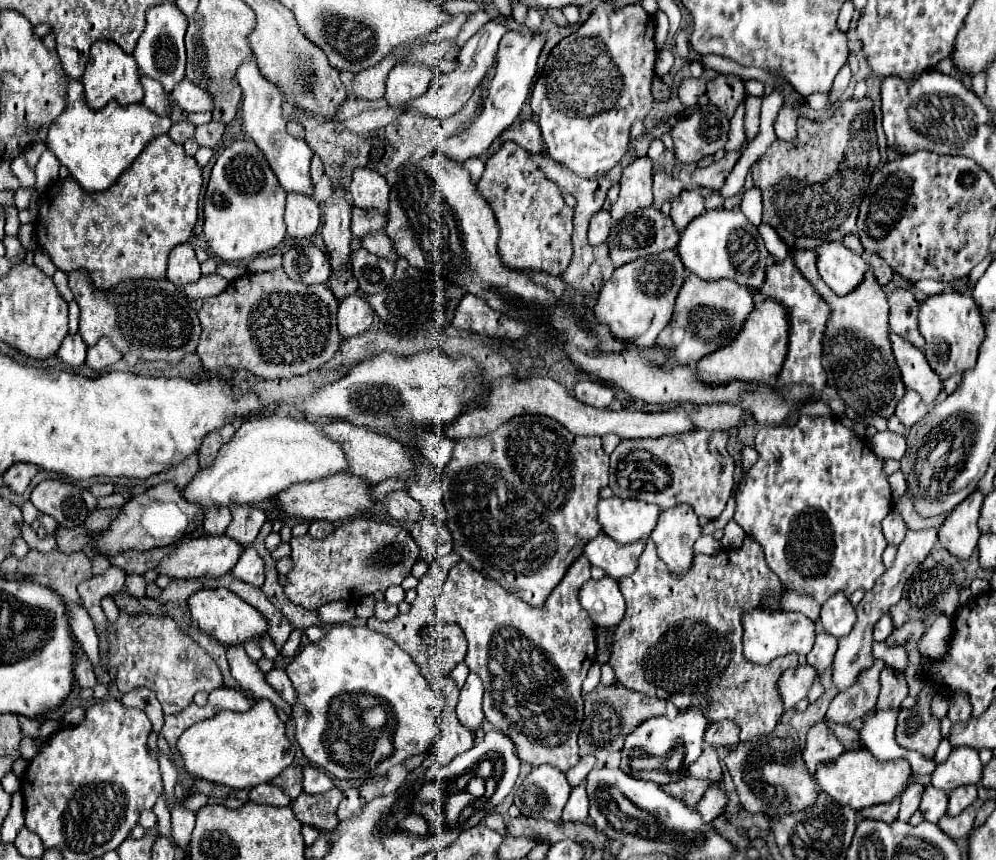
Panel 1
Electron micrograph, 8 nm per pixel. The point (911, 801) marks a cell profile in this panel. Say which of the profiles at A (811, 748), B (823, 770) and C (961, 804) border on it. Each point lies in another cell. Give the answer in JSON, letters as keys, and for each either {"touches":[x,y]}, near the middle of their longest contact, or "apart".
{"A":"apart","B":{"touches":[906,787]},"C":"apart"}

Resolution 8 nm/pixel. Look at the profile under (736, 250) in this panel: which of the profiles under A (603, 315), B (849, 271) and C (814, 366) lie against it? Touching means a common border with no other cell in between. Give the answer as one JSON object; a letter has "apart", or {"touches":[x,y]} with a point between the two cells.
{"A":{"touches":[681,260]},"B":"apart","C":{"touches":[765,276]}}

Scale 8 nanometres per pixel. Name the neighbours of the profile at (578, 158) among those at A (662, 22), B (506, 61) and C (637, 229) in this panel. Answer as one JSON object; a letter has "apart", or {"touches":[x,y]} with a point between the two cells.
{"A":{"touches":[654,31]},"B":{"touches":[533,84]},"C":"apart"}

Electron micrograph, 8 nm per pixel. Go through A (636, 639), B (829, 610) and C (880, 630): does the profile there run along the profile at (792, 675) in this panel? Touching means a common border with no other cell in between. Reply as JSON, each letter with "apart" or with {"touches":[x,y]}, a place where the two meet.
{"A":{"touches":[778,689]},"B":"apart","C":"apart"}

